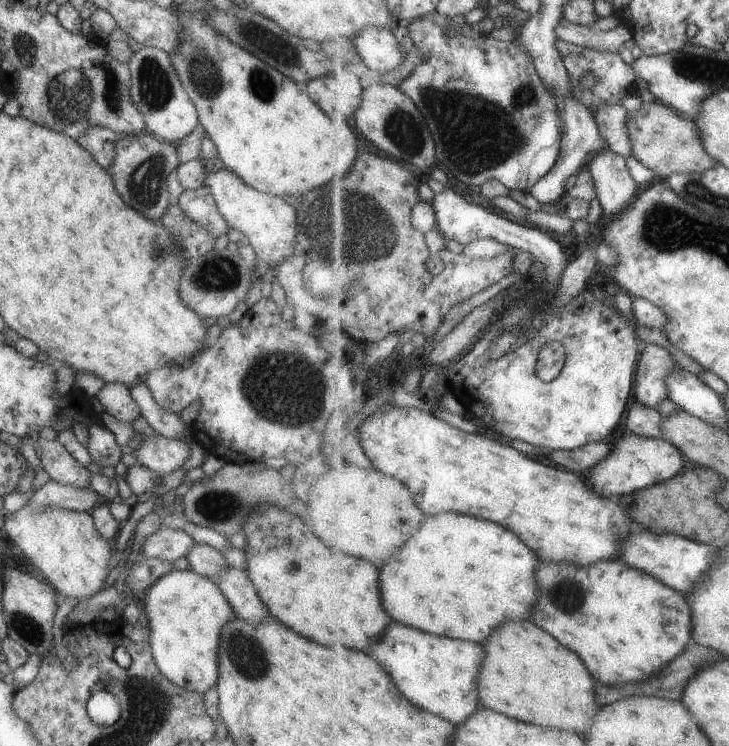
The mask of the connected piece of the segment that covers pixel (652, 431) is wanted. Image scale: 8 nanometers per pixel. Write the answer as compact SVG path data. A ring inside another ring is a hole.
M637 399L628 410L625 428L645 437L663 438L663 418L660 410L646 406Z

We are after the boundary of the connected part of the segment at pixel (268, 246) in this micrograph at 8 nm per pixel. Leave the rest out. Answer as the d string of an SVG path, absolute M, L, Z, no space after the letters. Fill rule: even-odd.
M226 166L205 176L204 186L210 187L212 196L220 214L229 228L235 228L249 239L258 260L263 260L272 268L276 268L283 259L294 253L297 233L297 214L282 197L264 194L248 186L240 176Z

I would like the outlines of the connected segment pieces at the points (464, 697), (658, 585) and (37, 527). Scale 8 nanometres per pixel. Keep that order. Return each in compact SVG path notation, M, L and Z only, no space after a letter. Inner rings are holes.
M394 621L383 633L382 640L373 644L374 658L388 666L388 672L394 676L394 682L414 700L414 704L434 712L442 718L460 726L480 708L480 690L478 676L486 650L482 644L468 640L454 640L448 636L429 633L406 623ZM472 688L472 704L470 704Z
M622 558L618 560L602 560L598 564L592 564L590 568L586 568L586 566L578 568L576 564L570 564L570 562L566 562L566 564L544 562L542 568L538 570L538 584L542 584L542 600L538 600L538 608L534 608L534 616L532 618L536 620L538 626L546 628L548 632L554 632L554 636L558 636L558 640L562 640L562 644L566 644L568 648L574 648L574 652L578 650L578 654L590 664L590 670L594 672L594 676L598 676L598 680L602 680L604 684L618 684L618 682L626 684L626 682L634 682L634 680L644 680L648 676L654 676L656 672L660 675L672 660L676 660L680 654L686 652L688 644L694 642L693 630L695 622L692 616L694 609L689 603L687 595L662 582L653 574L628 564Z
M26 503L15 512L5 513L3 533L42 570L48 584L60 594L73 596L83 603L100 592L115 548L114 542L98 534L91 513L54 507L34 510Z

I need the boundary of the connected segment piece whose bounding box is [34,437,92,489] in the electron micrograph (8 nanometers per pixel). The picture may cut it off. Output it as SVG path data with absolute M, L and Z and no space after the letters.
M39 437L34 445L42 468L48 472L52 481L92 489L89 486L91 472L82 466L57 438L47 440Z

